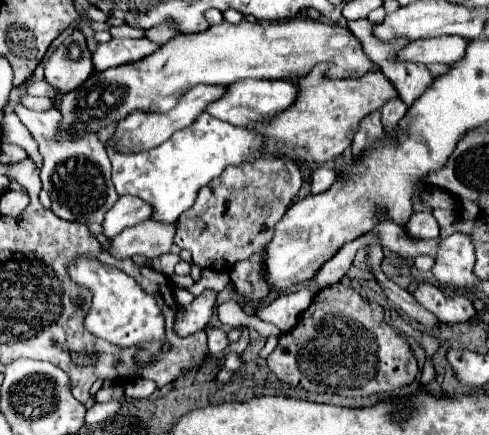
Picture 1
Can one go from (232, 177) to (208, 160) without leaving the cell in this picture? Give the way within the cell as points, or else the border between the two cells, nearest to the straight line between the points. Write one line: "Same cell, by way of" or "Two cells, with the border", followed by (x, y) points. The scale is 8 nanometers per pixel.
Two cells, with the border (196, 200), (199, 190), (203, 186), (210, 184), (211, 180), (222, 176), (225, 168), (232, 165), (240, 166), (241, 164), (258, 160), (263, 156)

